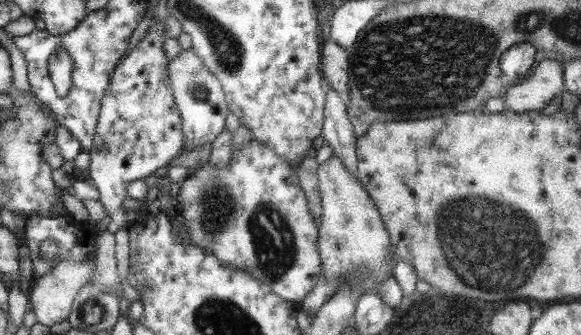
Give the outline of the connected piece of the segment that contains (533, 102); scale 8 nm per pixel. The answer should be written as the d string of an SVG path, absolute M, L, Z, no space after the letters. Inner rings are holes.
M545 59L520 82L507 87L503 101L513 112L540 111L564 90L563 63Z

